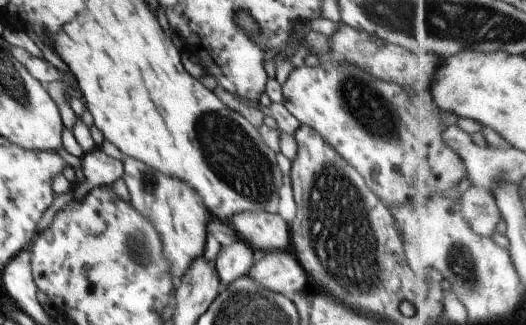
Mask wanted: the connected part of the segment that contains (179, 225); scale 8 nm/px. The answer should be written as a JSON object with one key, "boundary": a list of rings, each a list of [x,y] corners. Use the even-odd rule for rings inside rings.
{"boundary":[[[125,157],[123,166],[123,179],[130,192],[129,203],[138,214],[142,214],[146,220],[152,222],[160,240],[164,242],[162,252],[170,264],[170,274],[176,280],[182,280],[182,276],[188,272],[192,262],[204,253],[206,224],[210,222],[212,214],[200,202],[200,196],[196,194],[196,190],[192,190],[190,184],[178,178],[170,178],[158,172],[156,168],[146,166],[140,160],[136,162],[136,158]]]}

